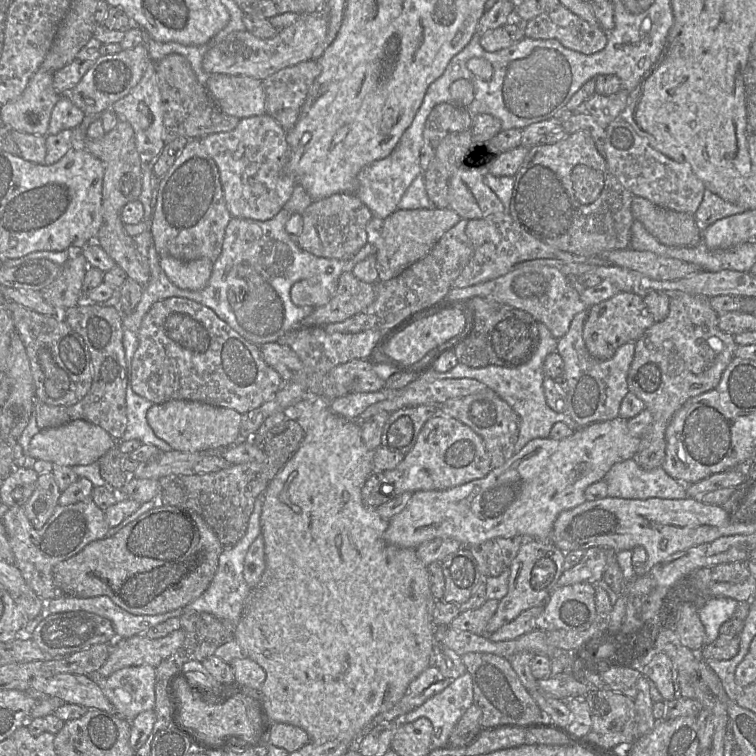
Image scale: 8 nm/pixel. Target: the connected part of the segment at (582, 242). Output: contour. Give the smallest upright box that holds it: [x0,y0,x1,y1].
[508,131,634,258]

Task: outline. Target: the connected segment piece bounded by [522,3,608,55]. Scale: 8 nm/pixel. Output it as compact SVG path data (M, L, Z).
M563 5L522 23L524 36L557 39L564 47L590 55L605 48L608 32L572 13Z

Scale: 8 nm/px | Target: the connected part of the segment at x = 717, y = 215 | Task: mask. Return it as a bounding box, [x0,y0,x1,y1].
[694,188,745,229]

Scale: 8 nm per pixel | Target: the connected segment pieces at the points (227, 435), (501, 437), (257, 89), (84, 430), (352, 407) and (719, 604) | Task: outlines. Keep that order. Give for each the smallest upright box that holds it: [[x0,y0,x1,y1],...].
[[146,400,240,452],[438,387,519,470],[205,74,266,119],[28,420,115,466],[329,388,403,419],[698,597,739,645]]

